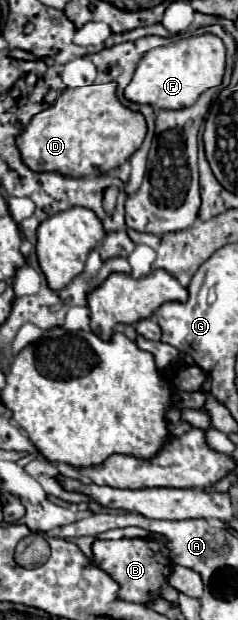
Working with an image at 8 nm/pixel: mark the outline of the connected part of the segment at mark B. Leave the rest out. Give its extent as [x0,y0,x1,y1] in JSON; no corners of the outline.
[93,538,171,604]

